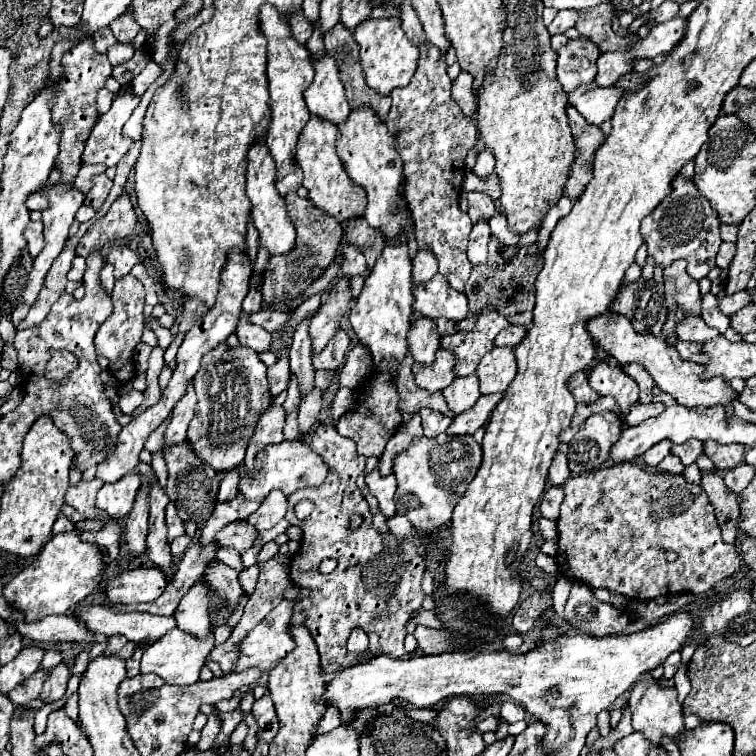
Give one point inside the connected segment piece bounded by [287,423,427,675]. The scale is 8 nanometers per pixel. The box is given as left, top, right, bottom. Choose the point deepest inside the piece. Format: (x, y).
(377, 585)

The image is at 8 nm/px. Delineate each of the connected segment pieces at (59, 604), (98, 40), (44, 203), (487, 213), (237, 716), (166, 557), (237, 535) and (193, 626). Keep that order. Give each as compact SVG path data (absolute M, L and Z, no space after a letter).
M79 531L61 533L53 535L53 539L45 543L33 565L11 579L11 583L3 589L3 595L7 595L11 605L23 609L25 621L41 621L47 615L63 615L67 611L71 613L77 603L81 603L99 587L103 571L105 559L97 543L83 541Z
M103 27L101 31L95 31L93 41L95 41L95 49L99 49L99 53L105 53L111 45L115 45L115 43L117 43L109 27Z
M39 191L39 193L31 193L31 197L25 201L29 211L45 211L49 207L49 199Z
M473 191L473 193L467 193L469 197L469 217L471 221L477 221L479 217L491 217L497 207L495 203L491 201L491 197L487 193L479 193L479 191Z
M237 707L235 711L227 711L227 713L219 713L217 715L219 719L221 719L221 731L225 733L225 735L231 735L233 731L235 731L235 727L241 723L241 719L243 719L243 711Z
M151 481L151 513L149 513L149 535L147 535L147 557L165 573L165 579L173 579L173 555L167 539L165 525L165 507L169 503L167 493L159 487L159 483Z
M239 519L239 521L233 521L229 525L225 525L217 535L215 535L215 541L217 545L221 547L233 547L237 551L243 551L247 547L251 547L257 539L257 529L247 523L245 519Z
M201 579L197 581L179 603L179 609L175 609L175 621L177 627L185 633L193 633L195 637L207 637L211 619L209 619L209 591L207 583Z

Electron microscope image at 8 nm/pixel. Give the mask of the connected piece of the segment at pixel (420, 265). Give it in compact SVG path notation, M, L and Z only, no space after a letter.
M421 249L413 257L413 285L419 285L423 281L429 281L437 273L437 259L433 251Z

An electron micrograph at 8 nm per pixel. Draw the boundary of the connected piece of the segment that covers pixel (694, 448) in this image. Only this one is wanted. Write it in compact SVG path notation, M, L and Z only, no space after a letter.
M689 439L681 445L671 447L671 453L677 455L683 461L683 465L693 465L697 461L697 457L701 455L701 451L703 451L703 443L697 439Z

